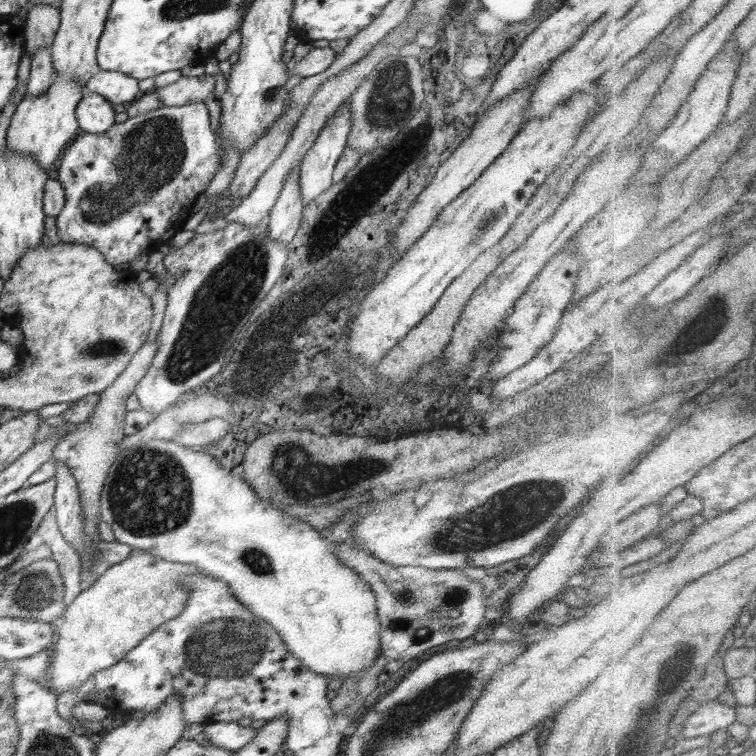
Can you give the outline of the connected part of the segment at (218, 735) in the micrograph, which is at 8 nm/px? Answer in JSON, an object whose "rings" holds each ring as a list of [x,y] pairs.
{"rings":[[[216,722],[204,726],[204,730],[199,738],[208,739],[213,746],[228,751],[238,751],[246,748],[260,730],[239,726],[236,722],[220,723]]]}

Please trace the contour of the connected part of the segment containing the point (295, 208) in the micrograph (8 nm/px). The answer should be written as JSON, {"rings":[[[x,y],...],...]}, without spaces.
{"rings":[[[297,164],[286,177],[280,197],[269,212],[268,237],[278,243],[291,245],[296,236],[296,230],[300,228],[304,208],[302,195],[300,195],[299,164]]]}

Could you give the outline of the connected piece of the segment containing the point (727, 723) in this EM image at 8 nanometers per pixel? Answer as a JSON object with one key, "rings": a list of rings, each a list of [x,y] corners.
{"rings":[[[718,699],[706,703],[690,717],[682,736],[688,739],[710,737],[719,730],[728,730],[732,724],[739,722],[738,707],[726,706]]]}

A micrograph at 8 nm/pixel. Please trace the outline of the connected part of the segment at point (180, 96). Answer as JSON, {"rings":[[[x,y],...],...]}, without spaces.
{"rings":[[[183,76],[175,83],[156,88],[153,92],[158,93],[163,106],[186,106],[188,104],[204,102],[214,92],[214,77]]]}

